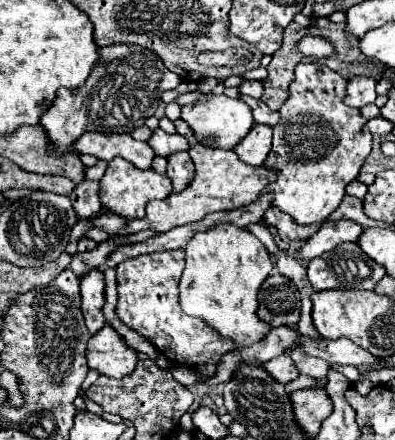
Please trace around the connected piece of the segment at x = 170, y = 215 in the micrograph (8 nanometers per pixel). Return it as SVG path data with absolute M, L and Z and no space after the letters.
M196 142L190 150L192 162L196 166L196 176L190 182L190 186L182 192L172 192L168 198L150 202L146 206L146 218L142 220L130 220L126 230L122 234L134 234L140 230L156 230L156 232L166 232L182 224L192 224L202 220L206 214L218 212L218 210L234 210L240 206L246 206L254 202L266 190L268 184L276 180L276 172L266 168L266 166L250 166L238 158L234 150L222 150L222 148L208 148Z

